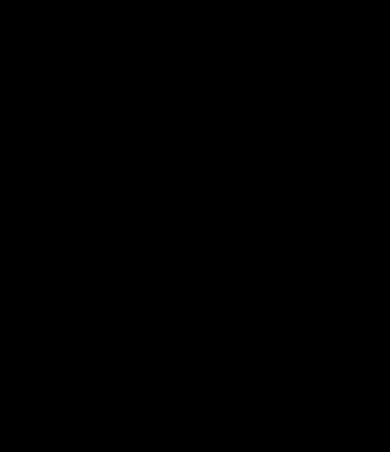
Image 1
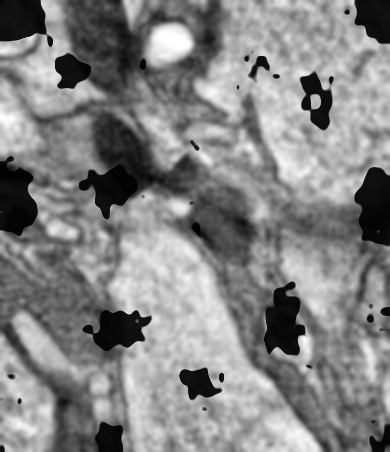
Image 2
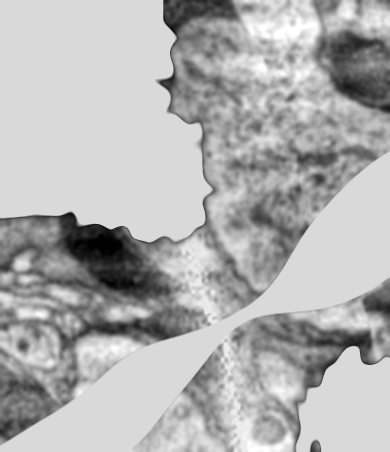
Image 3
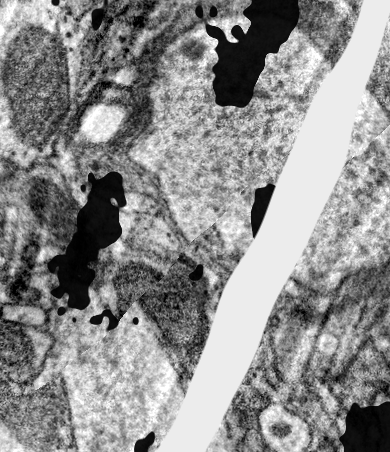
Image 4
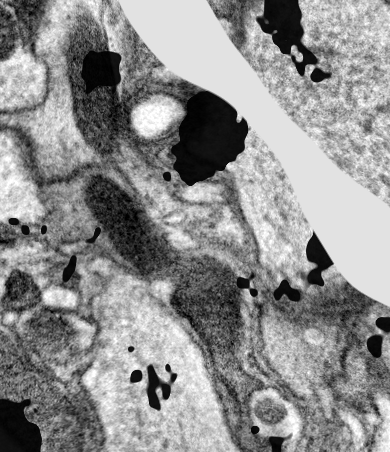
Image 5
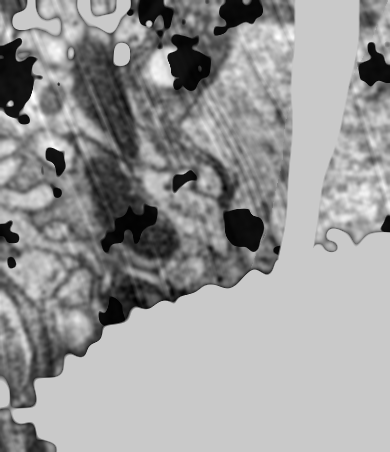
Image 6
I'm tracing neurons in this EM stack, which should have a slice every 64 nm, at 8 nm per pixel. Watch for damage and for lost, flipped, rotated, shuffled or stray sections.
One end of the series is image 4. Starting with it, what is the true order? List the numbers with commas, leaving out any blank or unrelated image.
4, 5, 2, 3, 6

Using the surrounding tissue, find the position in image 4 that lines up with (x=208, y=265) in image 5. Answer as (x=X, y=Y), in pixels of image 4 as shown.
(x=147, y=279)

